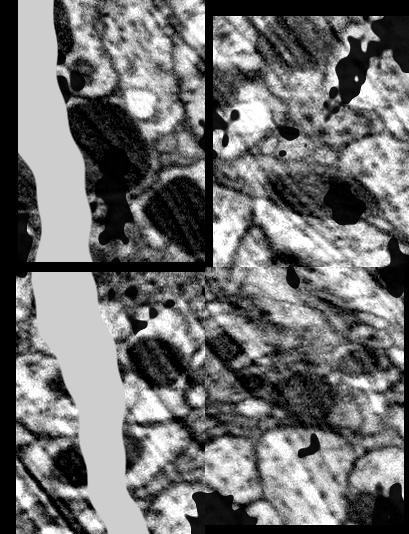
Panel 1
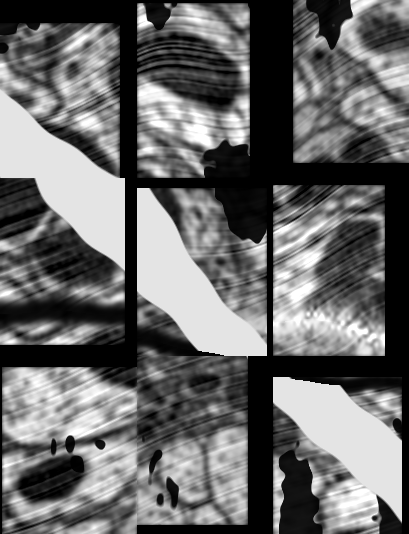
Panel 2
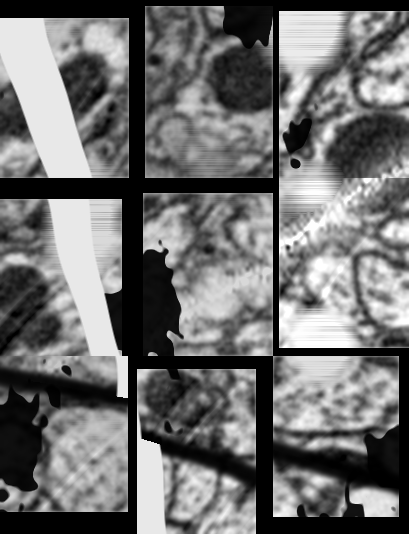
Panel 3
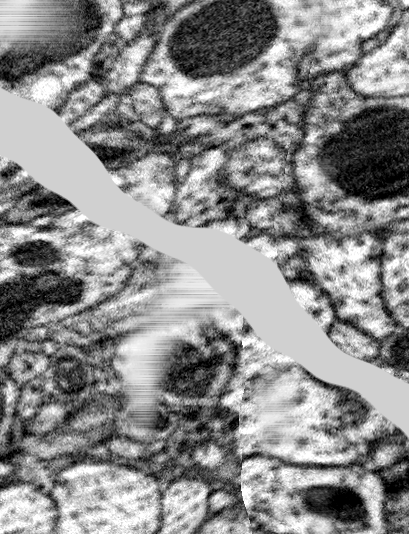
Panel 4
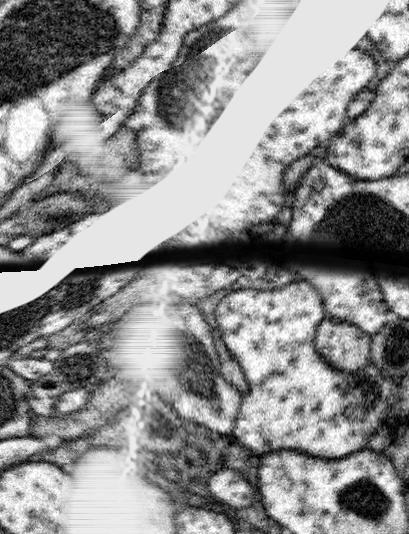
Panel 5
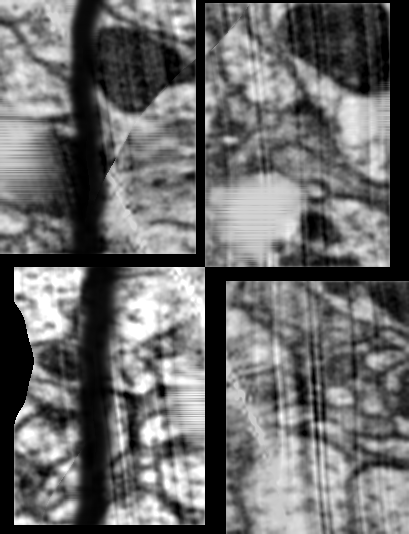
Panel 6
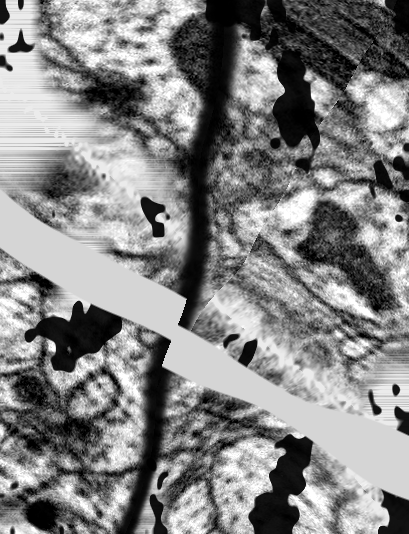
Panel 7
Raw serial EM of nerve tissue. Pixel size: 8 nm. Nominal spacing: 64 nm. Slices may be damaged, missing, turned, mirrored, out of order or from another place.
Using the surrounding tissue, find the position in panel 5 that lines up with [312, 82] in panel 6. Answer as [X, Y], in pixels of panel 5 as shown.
[82, 86]

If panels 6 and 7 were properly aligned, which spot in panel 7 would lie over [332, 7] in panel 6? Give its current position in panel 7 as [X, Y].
[348, 17]

